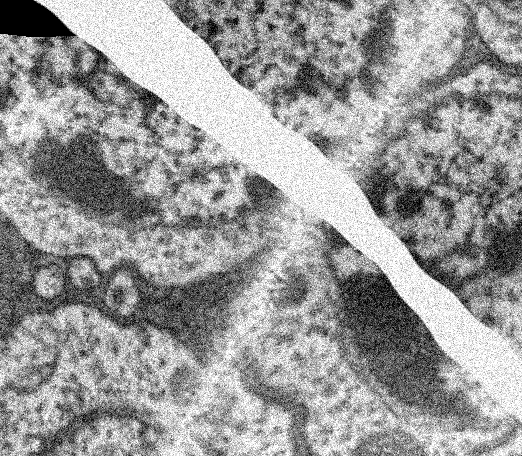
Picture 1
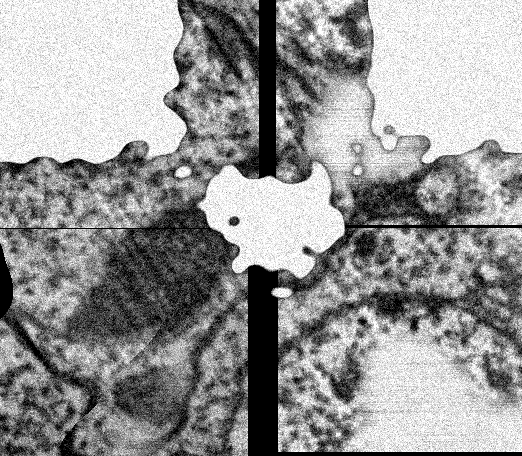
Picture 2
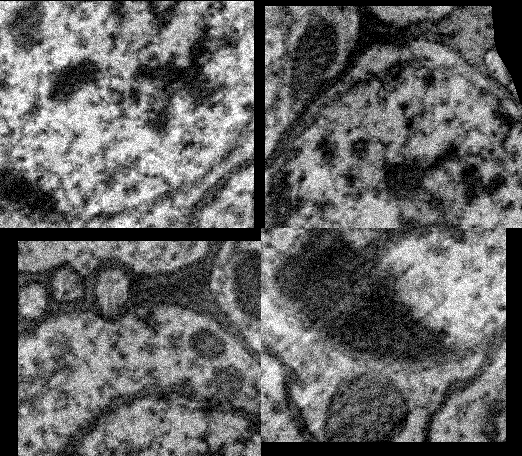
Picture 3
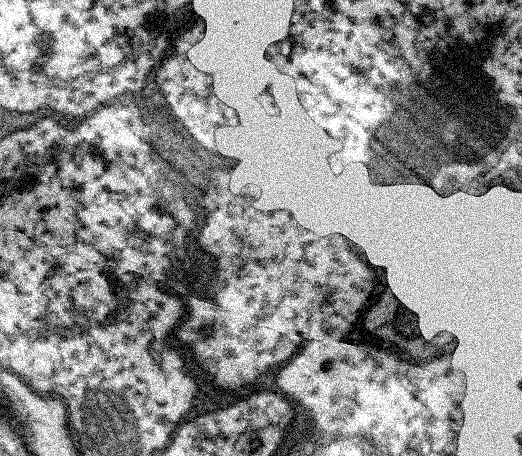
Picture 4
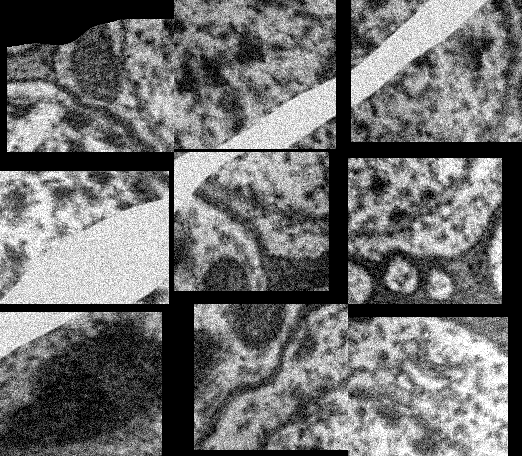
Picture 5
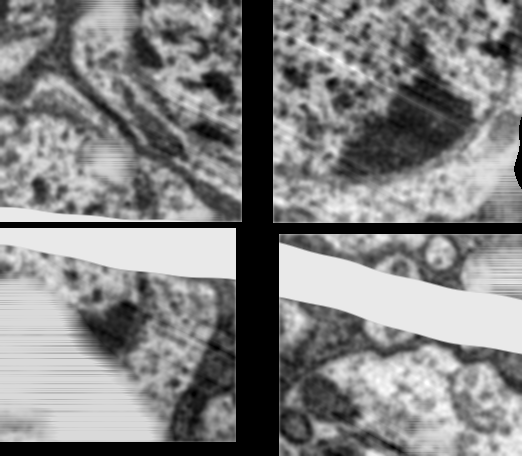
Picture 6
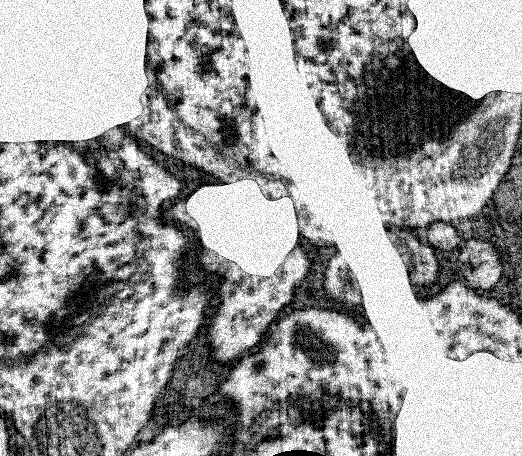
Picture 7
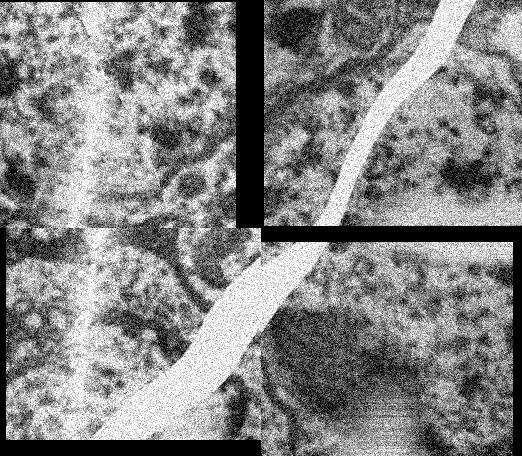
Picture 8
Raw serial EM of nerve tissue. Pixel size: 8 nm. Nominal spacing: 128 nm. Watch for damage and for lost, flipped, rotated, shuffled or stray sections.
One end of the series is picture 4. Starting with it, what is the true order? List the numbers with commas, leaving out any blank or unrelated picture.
4, 7, 6, 1, 3, 5, 2, 8

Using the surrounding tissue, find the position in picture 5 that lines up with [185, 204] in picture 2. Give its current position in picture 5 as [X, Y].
[109, 335]

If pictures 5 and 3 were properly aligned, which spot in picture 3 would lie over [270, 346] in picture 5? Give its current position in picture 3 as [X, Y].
[249, 324]

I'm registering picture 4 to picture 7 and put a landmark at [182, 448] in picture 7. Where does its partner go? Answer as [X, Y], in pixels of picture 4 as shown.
[225, 444]

